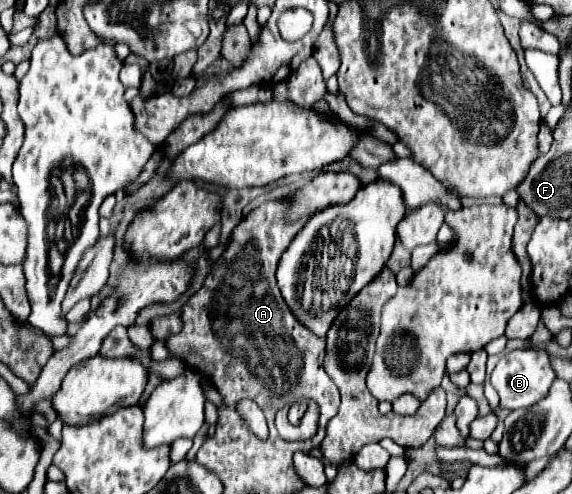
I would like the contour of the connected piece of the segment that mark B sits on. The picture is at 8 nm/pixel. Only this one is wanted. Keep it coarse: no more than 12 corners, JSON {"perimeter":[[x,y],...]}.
{"perimeter":[[506,352],[490,382],[508,410],[546,398],[548,352]]}

